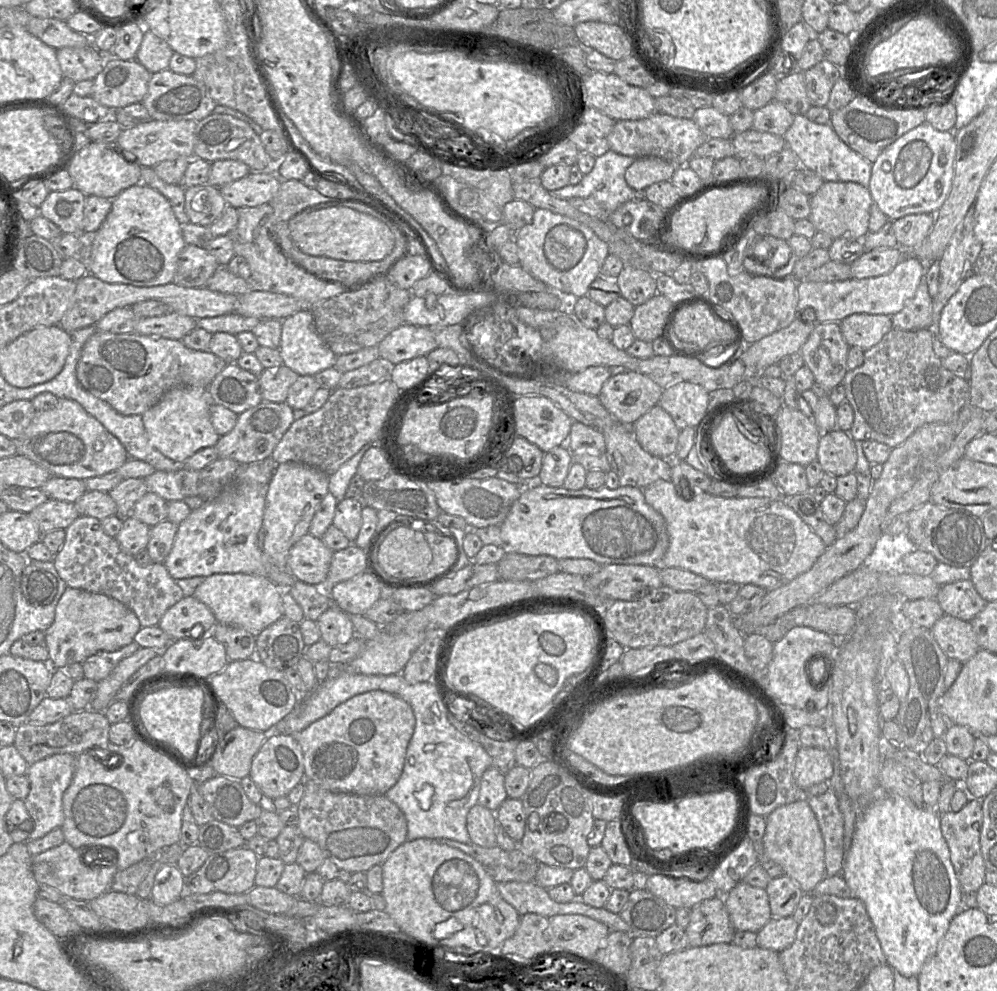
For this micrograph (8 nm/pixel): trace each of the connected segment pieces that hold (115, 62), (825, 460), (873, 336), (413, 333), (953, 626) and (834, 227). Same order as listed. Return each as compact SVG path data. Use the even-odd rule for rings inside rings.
M106 57L103 70L94 79L91 97L109 109L141 103L151 75L136 59Z
M839 428L823 432L819 439L817 460L824 472L836 477L854 472L857 450L849 432Z
M855 313L839 322L847 344L864 352L879 343L892 328L892 318L883 314Z
M407 323L393 330L377 346L380 358L393 365L426 356L438 347L432 330Z
M944 614L933 625L931 632L949 659L964 663L981 649L968 621Z
M824 181L822 186L810 196L808 219L817 231L835 238L858 239L869 232L870 208L873 199L868 188L855 182Z

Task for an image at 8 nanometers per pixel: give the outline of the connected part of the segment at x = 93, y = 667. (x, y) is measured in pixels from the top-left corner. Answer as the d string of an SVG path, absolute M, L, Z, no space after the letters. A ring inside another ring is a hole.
M133 641L114 652L97 652L82 663L84 677L96 682L101 681L122 659L134 654L139 648L140 646Z

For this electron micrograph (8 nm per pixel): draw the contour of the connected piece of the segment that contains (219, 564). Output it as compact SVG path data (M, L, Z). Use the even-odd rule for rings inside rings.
M271 456L241 465L230 486L226 486L214 499L205 501L200 508L192 510L178 525L172 549L162 563L174 580L219 573L244 573L263 576L282 590L293 584L295 579L288 569L278 568L258 546L266 492L277 465Z

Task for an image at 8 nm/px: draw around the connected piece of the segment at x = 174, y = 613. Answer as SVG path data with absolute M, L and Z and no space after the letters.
M184 596L162 616L158 627L169 635L172 641L180 639L198 640L212 635L217 620L211 609L194 596Z

